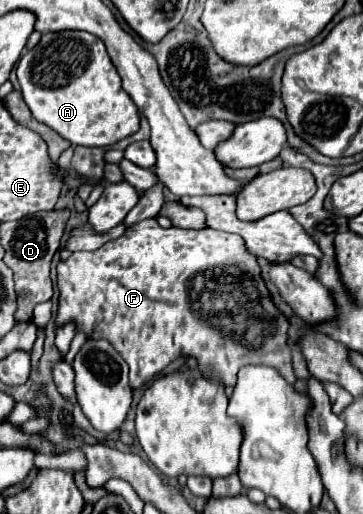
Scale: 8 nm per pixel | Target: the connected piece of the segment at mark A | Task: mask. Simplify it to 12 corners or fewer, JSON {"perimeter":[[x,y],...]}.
{"perimeter":[[45,33],[17,65],[31,115],[71,145],[139,129],[103,41]]}

